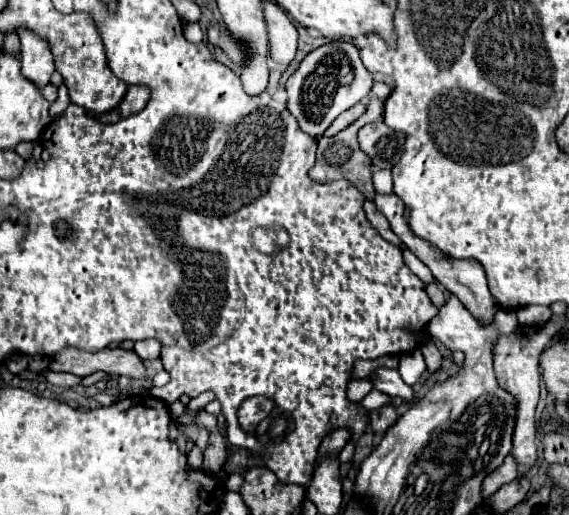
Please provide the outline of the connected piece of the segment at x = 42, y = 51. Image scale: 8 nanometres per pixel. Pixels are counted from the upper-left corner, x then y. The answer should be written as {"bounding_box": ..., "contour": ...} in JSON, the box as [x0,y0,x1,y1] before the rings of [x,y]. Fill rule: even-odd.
{"bounding_box":[18,29,54,89],"contour":[[[18,29],[18,37],[22,43],[20,61],[22,73],[38,87],[44,89],[50,83],[50,75],[54,73],[54,57],[46,39],[38,37],[30,29]]]}

